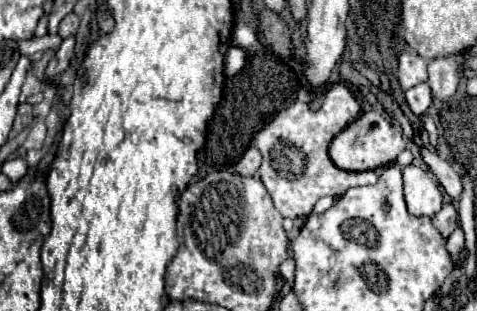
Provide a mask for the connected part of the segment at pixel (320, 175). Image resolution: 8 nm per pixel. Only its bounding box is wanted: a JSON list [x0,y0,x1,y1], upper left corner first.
[256,84,378,218]

